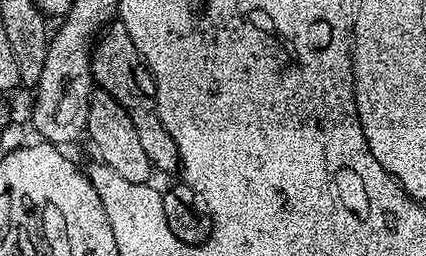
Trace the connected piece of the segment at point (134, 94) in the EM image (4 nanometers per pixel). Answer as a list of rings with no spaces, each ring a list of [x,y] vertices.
[[[114,20],[104,27],[93,48],[91,60],[94,83],[100,89],[106,90],[131,116],[131,124],[135,124],[135,132],[143,152],[147,152],[147,160],[151,160],[154,171],[176,171],[181,165],[181,157],[177,155],[175,140],[171,140],[171,132],[163,128],[163,120],[159,120],[157,111],[157,85],[153,79],[149,65],[141,58],[139,48],[135,48],[135,40],[127,32],[120,20]]]

